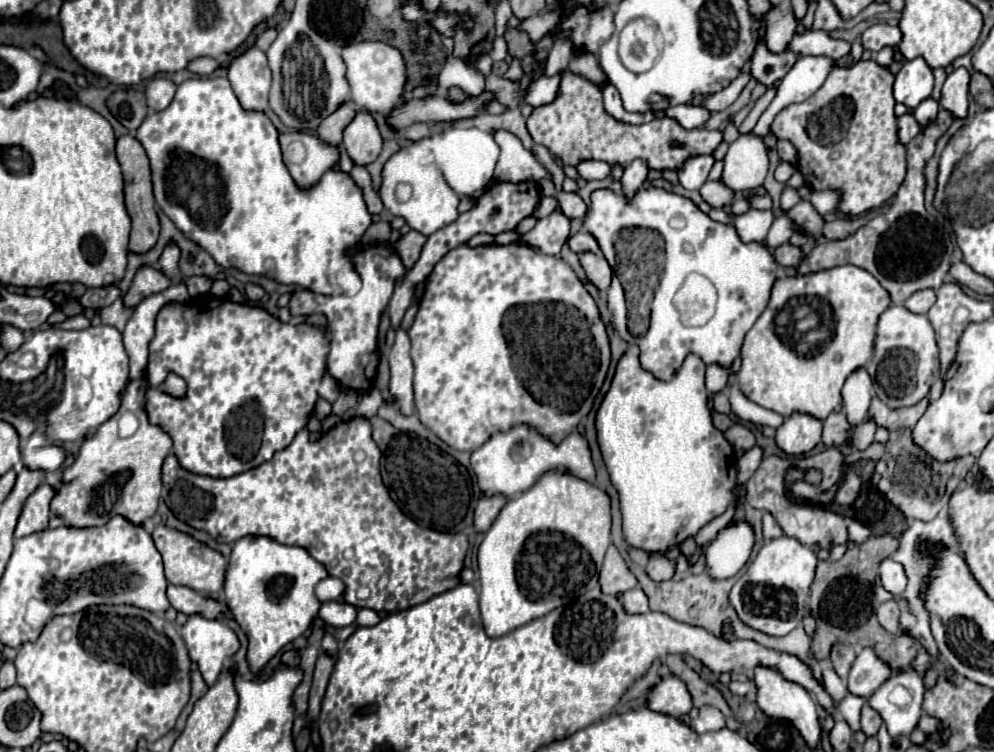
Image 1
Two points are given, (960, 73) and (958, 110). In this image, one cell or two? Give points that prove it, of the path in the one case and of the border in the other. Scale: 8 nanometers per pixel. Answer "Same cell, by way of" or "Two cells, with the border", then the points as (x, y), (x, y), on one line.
Same cell, by way of (958, 92)

